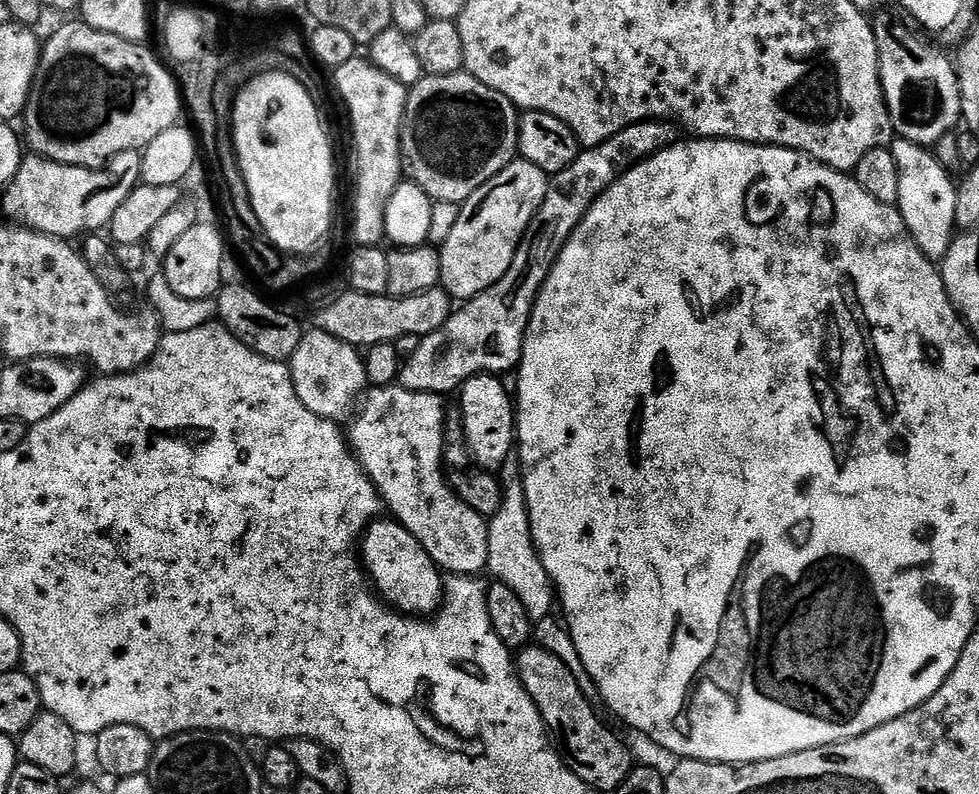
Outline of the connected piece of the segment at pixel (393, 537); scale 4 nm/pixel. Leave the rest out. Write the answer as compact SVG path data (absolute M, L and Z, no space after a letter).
M377 519L362 540L364 556L372 567L372 576L377 586L384 591L383 599L404 614L435 613L442 601L441 569L436 567L427 550L420 545L418 538L414 538L414 534L410 534L410 530L403 528L395 519L387 519Z

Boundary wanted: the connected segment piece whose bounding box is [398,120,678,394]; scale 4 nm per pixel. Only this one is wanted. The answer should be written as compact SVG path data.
M647 120L634 126L626 126L597 148L584 148L575 162L566 170L555 173L544 195L542 206L528 227L530 240L521 243L511 262L511 268L488 292L461 305L448 317L443 327L423 337L416 350L403 361L398 377L399 385L415 392L445 394L459 389L472 376L505 374L520 363L521 346L525 330L532 314L532 306L544 280L548 277L549 265L543 256L553 248L563 248L580 219L590 206L611 184L630 171L641 160L677 143L677 125L663 120Z

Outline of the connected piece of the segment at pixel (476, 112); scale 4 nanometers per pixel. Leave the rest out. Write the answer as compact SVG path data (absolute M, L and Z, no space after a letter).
M466 70L445 76L423 75L417 84L411 85L408 104L404 107L404 123L400 129L402 164L406 176L416 184L432 201L465 204L484 184L488 184L518 156L520 122L515 104L498 90L478 82Z

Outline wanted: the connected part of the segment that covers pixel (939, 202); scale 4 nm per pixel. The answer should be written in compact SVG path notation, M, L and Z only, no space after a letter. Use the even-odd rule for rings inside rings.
M896 138L891 141L890 150L894 154L894 162L898 162L898 216L904 219L903 227L919 246L921 254L933 262L939 262L948 252L957 231L957 185L952 185L947 172L949 169L925 145Z

